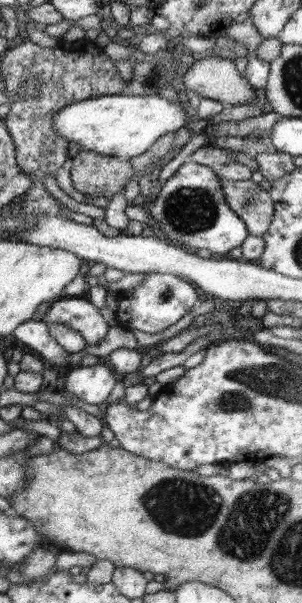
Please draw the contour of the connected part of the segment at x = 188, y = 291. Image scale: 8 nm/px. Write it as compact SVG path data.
M147 273L145 281L128 291L119 292L117 308L114 310L118 325L131 331L134 328L157 334L179 322L195 304L199 294L194 283L179 278L175 274Z

